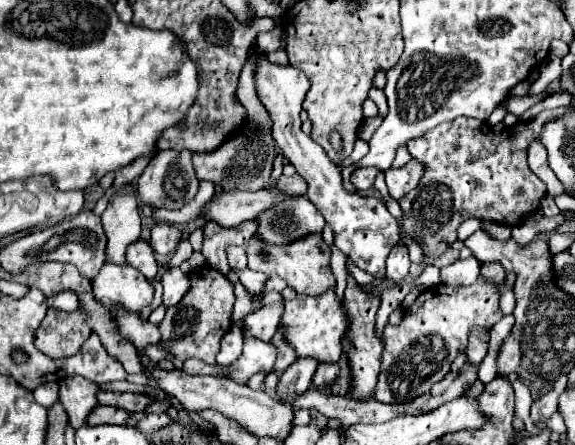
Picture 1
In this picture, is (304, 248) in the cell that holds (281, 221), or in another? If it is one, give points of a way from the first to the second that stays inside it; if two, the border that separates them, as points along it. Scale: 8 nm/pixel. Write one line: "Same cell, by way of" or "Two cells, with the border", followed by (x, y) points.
Two cells, with the border (255, 236), (261, 242), (272, 244), (273, 246), (284, 246), (311, 234), (322, 234)

